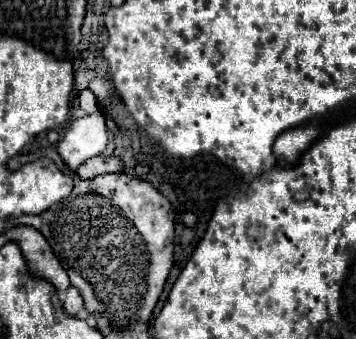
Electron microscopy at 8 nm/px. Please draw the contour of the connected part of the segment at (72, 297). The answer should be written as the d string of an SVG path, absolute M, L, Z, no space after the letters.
M70 287L66 293L64 293L64 311L68 313L68 315L76 315L78 313L78 309L82 309L84 307L84 303L82 303L82 297L80 297L80 293L74 289L74 287Z

